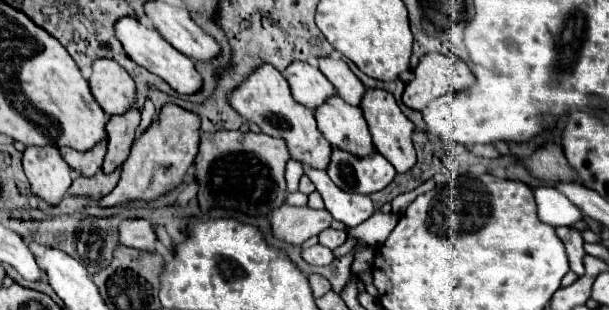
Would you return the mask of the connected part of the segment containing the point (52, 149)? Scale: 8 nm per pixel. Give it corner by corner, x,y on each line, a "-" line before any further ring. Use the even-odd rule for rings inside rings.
28,146
22,164
32,192
42,196
48,204
58,204
68,192
72,184
70,166
62,160
56,146

